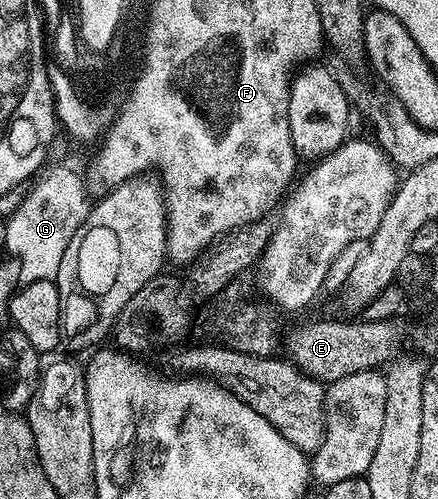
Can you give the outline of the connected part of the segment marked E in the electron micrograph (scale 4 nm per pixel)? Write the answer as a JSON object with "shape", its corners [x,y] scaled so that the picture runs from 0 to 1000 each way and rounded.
{"shape":[[[838,637],[811,649],[788,649],[781,641],[721,641],[712,649],[680,649],[655,673],[651,667],[651,711],[694,749],[737,766],[774,762],[815,745],[842,745],[906,715],[900,711],[918,697],[918,657],[909,645],[900,637]]]}

